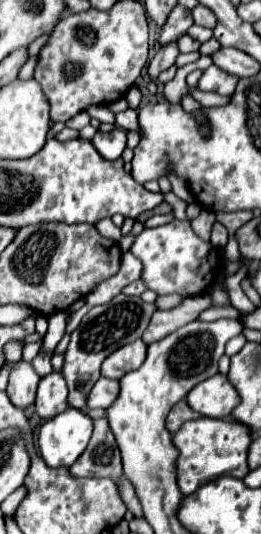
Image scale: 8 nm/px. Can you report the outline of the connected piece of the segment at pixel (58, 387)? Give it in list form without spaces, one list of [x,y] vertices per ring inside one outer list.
[[[59,371],[49,373],[39,381],[35,411],[43,419],[53,419],[67,409],[67,383]]]

